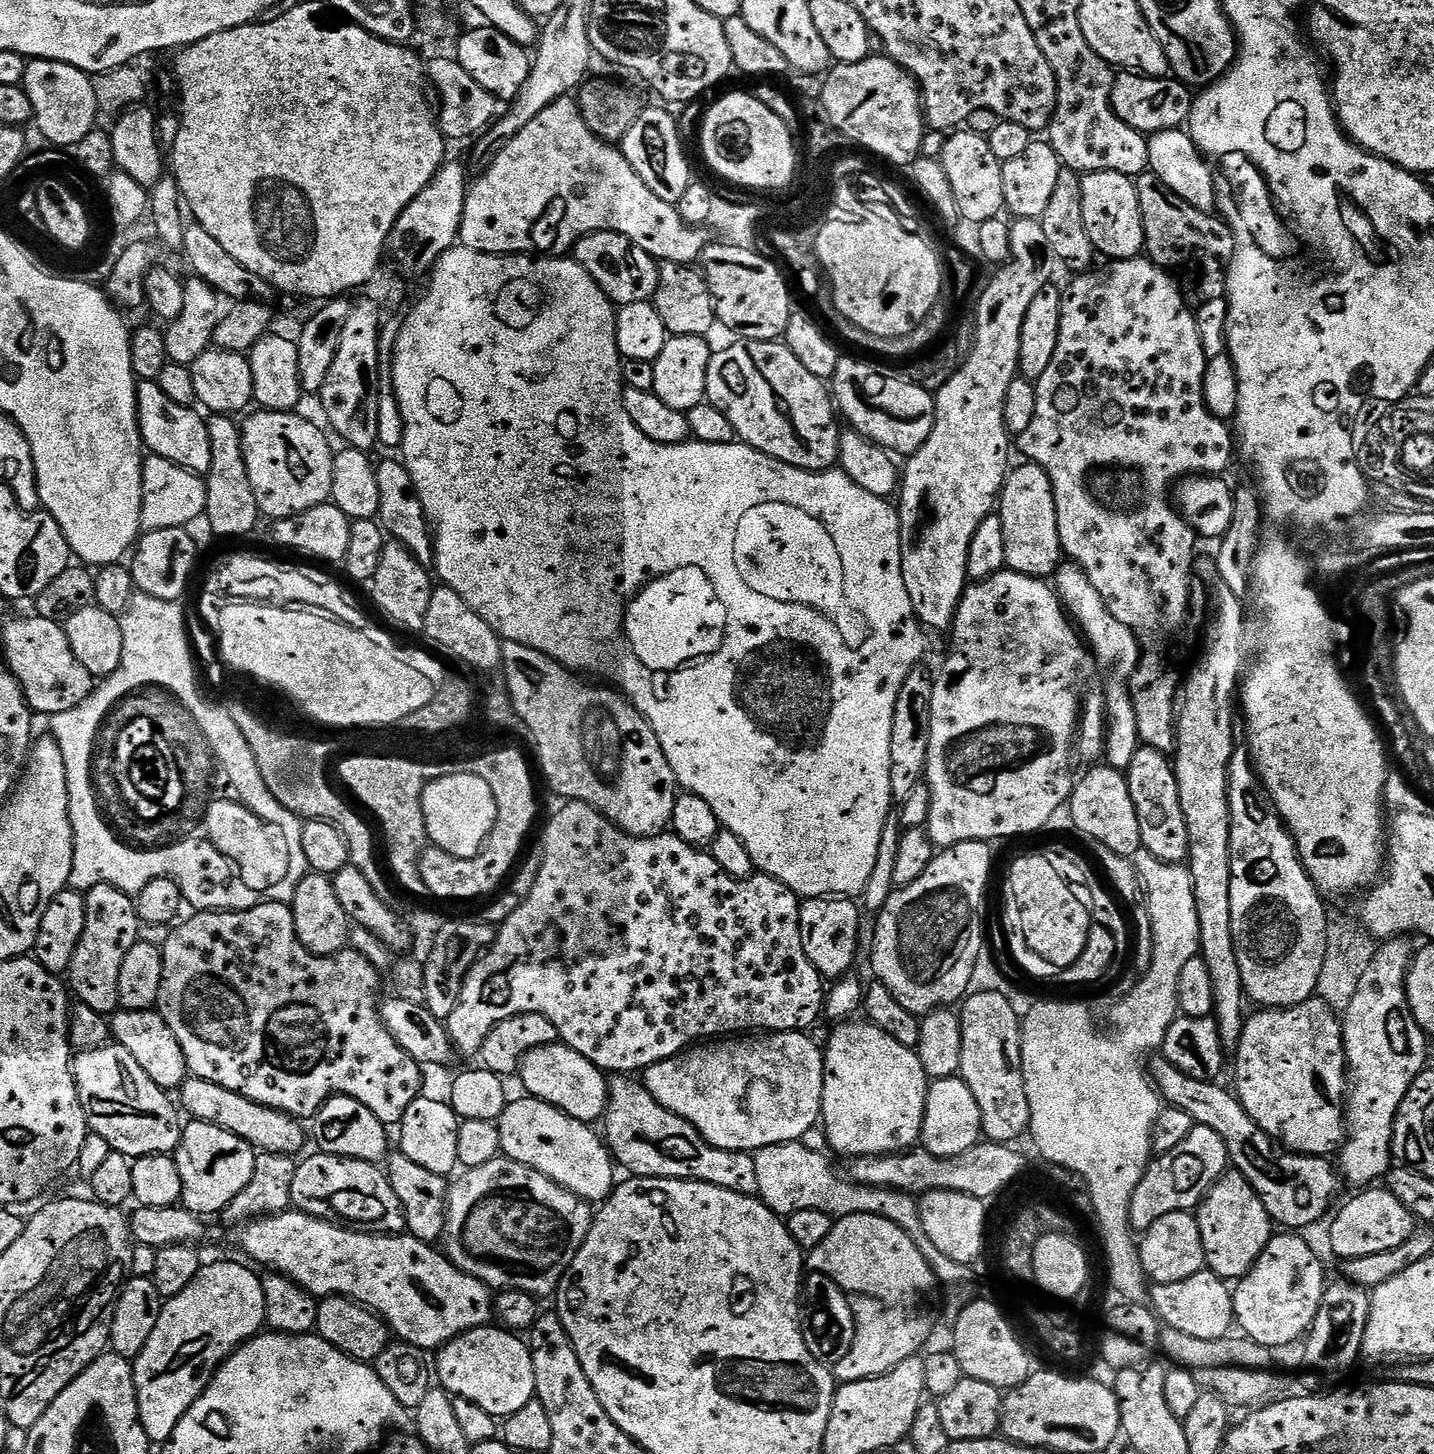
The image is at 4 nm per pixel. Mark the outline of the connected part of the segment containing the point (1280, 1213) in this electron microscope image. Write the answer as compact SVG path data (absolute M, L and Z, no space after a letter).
M1156 1059L1150 1064L1150 1079L1160 1093L1161 1101L1167 1107L1190 1114L1193 1125L1201 1124L1214 1130L1214 1134L1226 1142L1231 1167L1248 1179L1250 1186L1262 1198L1262 1206L1266 1206L1270 1218L1281 1229L1304 1230L1300 1228L1308 1228L1324 1215L1329 1215L1328 1207L1335 1202L1336 1191L1342 1185L1331 1159L1302 1156L1299 1152L1285 1150L1254 1122L1254 1118L1250 1118L1250 1114L1246 1114L1235 1091L1228 1089L1227 1092L1220 1082L1198 1082L1198 1078L1182 1074L1182 1070L1169 1060Z

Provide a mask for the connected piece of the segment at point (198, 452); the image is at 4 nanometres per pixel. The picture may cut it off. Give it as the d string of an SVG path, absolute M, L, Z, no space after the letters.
M140 380L137 383L136 413L145 449L153 456L166 458L194 473L206 474L210 470L210 434L207 419L196 411L195 407L170 402L170 398L162 394L162 386L157 381Z

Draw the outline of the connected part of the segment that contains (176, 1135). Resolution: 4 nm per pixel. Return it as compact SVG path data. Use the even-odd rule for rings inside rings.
M109 1042L103 1048L76 1052L72 1061L76 1089L88 1115L91 1131L106 1138L113 1152L129 1158L172 1154L180 1145L182 1112L165 1089L159 1088L134 1062L134 1054L120 1044Z

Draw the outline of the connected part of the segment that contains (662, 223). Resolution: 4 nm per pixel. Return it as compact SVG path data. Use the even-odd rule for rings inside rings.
M565 98L546 106L546 110L542 110L542 114L538 114L538 118L534 118L534 122L530 122L530 126L526 126L526 130L522 130L522 134L518 134L508 143L506 150L502 150L502 154L498 154L498 158L489 168L483 171L481 176L484 177L477 184L475 181L468 189L468 197L464 203L464 217L460 223L459 243L470 250L478 250L495 256L543 254L548 258L564 258L575 249L576 244L584 236L589 236L595 232L617 232L626 238L630 238L630 242L642 246L642 250L646 250L646 254L650 254L658 262L663 262L665 265L668 263L690 264L686 266L692 266L695 265L692 264L695 260L697 263L703 257L705 248L709 247L710 244L710 240L704 237L705 229L703 227L692 227L686 223L682 218L682 214L679 213L677 205L662 202L662 198L658 198L658 194L654 194L654 190L650 190L650 186L646 186L646 182L642 182L642 178L638 178L634 166L630 166L630 162L617 145L608 144L605 140L599 140L593 134L590 126L586 126L586 122L580 113L579 103L572 98Z

